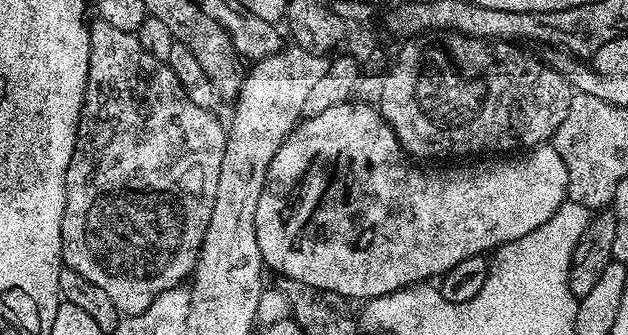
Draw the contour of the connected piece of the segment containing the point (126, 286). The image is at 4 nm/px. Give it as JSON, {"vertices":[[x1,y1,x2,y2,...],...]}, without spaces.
{"vertices":[[99,20,93,21,89,25,88,31,90,32,90,64,88,65,86,88,84,89,84,106,80,109,80,126,76,129,76,147,70,156,70,168,66,168,66,208,62,216,62,252,60,256,67,269,78,272,78,276,86,276,86,280,90,280,90,284,98,284,98,288,105,290,106,296,110,296,110,300,114,300,114,304,120,309,121,315,131,316,146,312,146,308,150,308,150,304,154,304,154,300,158,300,158,296,162,296,162,292,187,283,190,275,195,271,196,262,200,259,200,245,206,236,206,224,210,224,210,212,214,208,214,195,218,192,218,172,222,172,222,156,226,152,228,132,225,123,223,121,220,123,215,118,217,115,213,111,198,108,198,104,190,101,190,96,186,96,186,88,182,88,182,84,178,84,178,76,174,76,174,72,168,67,168,63,150,56,150,52,146,52,146,48,142,48,142,44,135,34,121,32,119,28,113,28,111,24]]}

